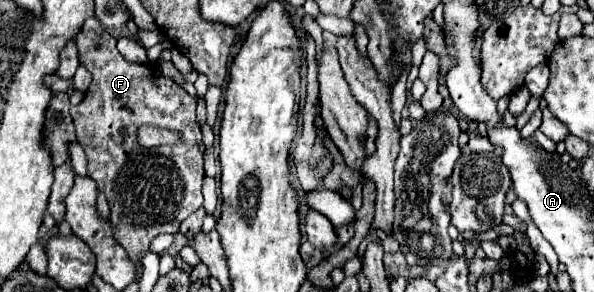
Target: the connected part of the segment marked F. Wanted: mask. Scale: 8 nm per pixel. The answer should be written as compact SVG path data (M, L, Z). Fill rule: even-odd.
M90 16L90 18L84 22L84 26L80 28L80 32L78 32L76 38L74 38L74 44L78 46L80 64L86 66L86 70L92 74L92 84L90 84L90 88L86 90L84 100L82 100L76 108L70 108L70 116L72 116L72 120L74 120L74 128L76 128L76 138L78 138L78 142L82 144L82 148L84 148L84 152L86 152L86 158L88 158L88 174L96 180L96 184L98 184L98 192L104 192L104 194L106 194L106 200L108 200L108 204L110 204L110 212L112 212L112 214L110 214L110 224L112 224L114 238L116 238L116 242L118 242L120 246L124 246L124 250L128 252L130 260L134 260L134 264L140 266L140 272L142 272L142 258L144 258L146 252L150 252L150 244L152 244L152 240L154 240L158 234L164 234L164 232L168 232L168 234L176 234L178 228L180 228L180 224L182 224L182 220L184 220L186 216L190 216L192 212L196 212L196 210L202 206L204 150L206 150L206 148L204 148L204 144L202 144L200 126L198 126L196 116L194 116L198 98L196 98L196 96L190 96L190 94L188 94L182 86L178 86L174 80L164 78L164 76L156 76L156 70L154 70L150 64L132 64L132 62L126 62L126 60L122 58L122 54L116 50L116 38L112 38L112 34L106 32L106 30L98 24L98 20L96 20L94 16ZM140 126L156 126L156 128L178 130L178 132L182 132L184 142L182 142L182 146L168 148L168 150L144 150L144 148L138 144L138 128L140 128Z

